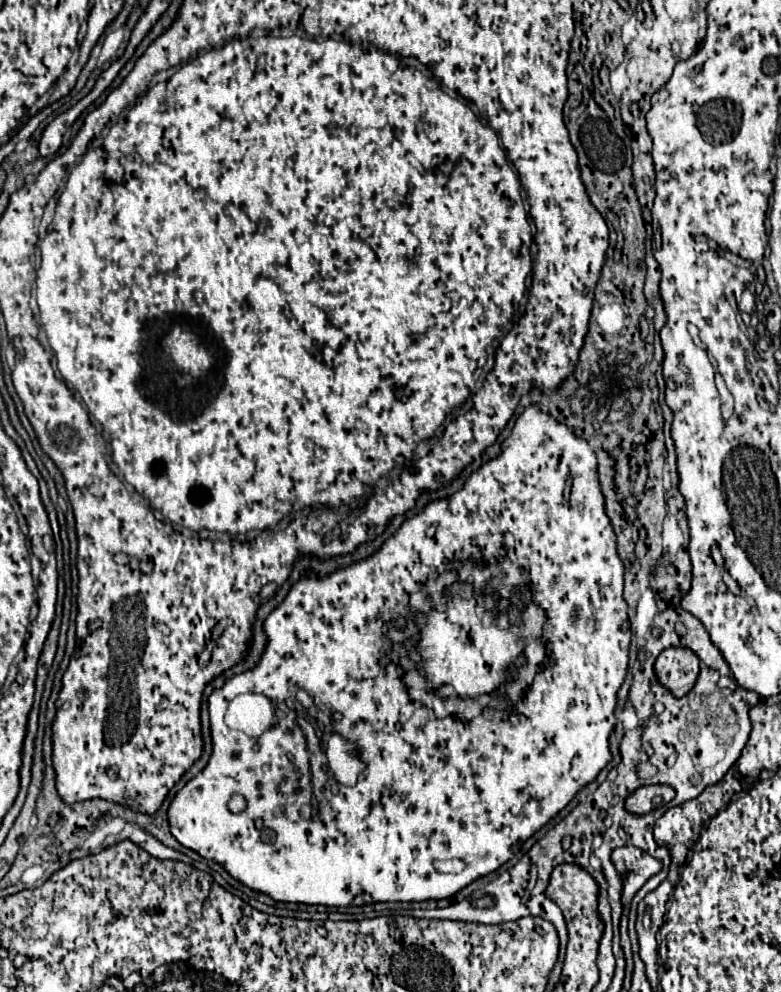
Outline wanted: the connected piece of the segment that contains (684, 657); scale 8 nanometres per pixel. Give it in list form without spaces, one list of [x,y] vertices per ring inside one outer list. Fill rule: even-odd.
[[[666,648],[654,664],[656,676],[674,696],[686,696],[696,684],[700,660],[690,648]]]

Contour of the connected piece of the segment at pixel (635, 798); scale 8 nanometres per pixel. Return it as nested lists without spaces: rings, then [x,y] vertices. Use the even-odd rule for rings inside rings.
[[[650,784],[650,786],[642,786],[642,788],[634,790],[626,798],[624,806],[632,814],[648,814],[648,812],[656,810],[658,806],[668,804],[674,796],[676,796],[676,792],[674,792],[672,786],[666,786],[666,784]]]

